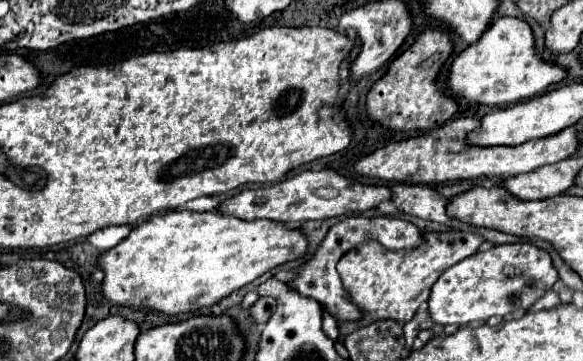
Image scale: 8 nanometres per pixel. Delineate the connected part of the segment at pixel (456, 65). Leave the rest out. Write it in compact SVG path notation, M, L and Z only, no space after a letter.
M496 17L482 37L458 53L444 79L446 87L460 99L476 105L510 105L532 99L548 85L564 79L564 69L544 63L534 53L534 37L528 23L514 17Z

